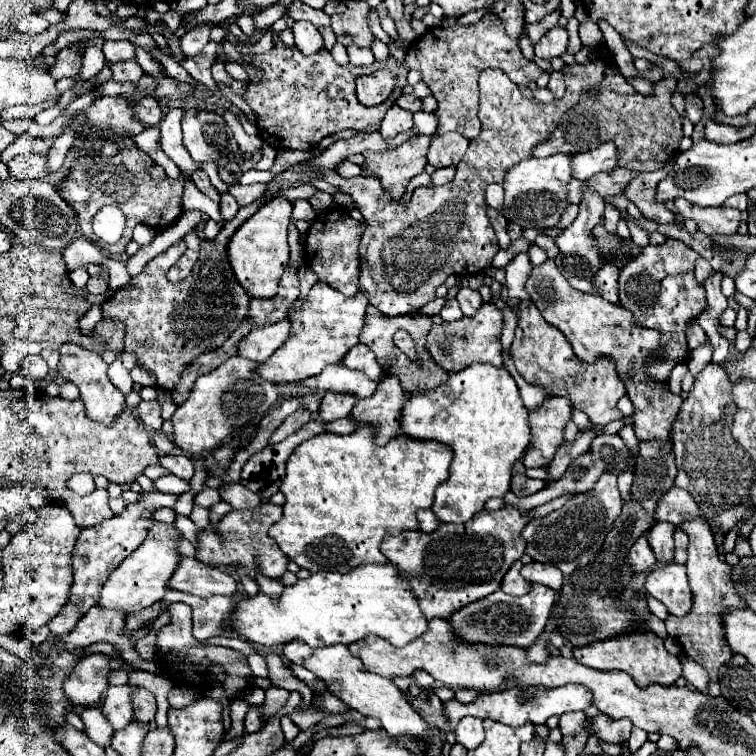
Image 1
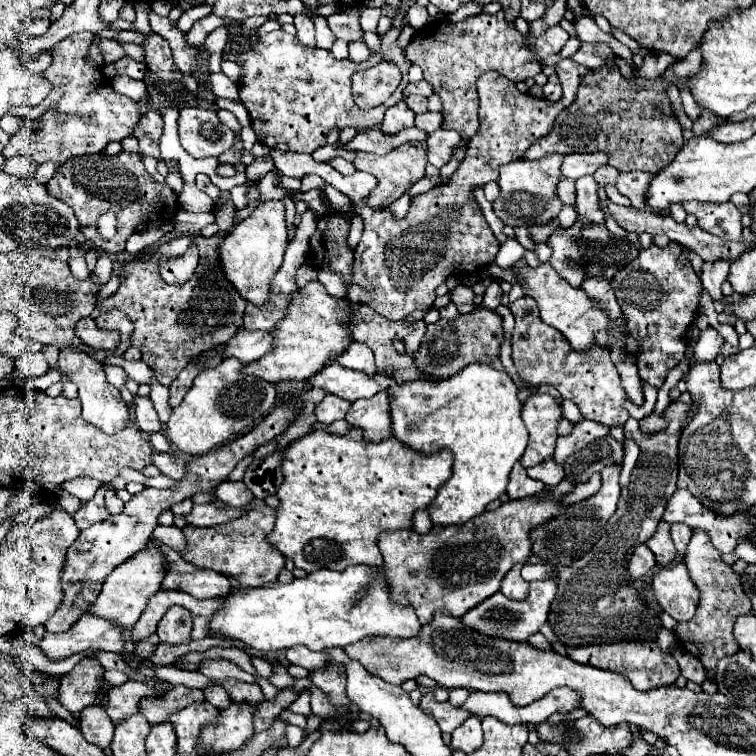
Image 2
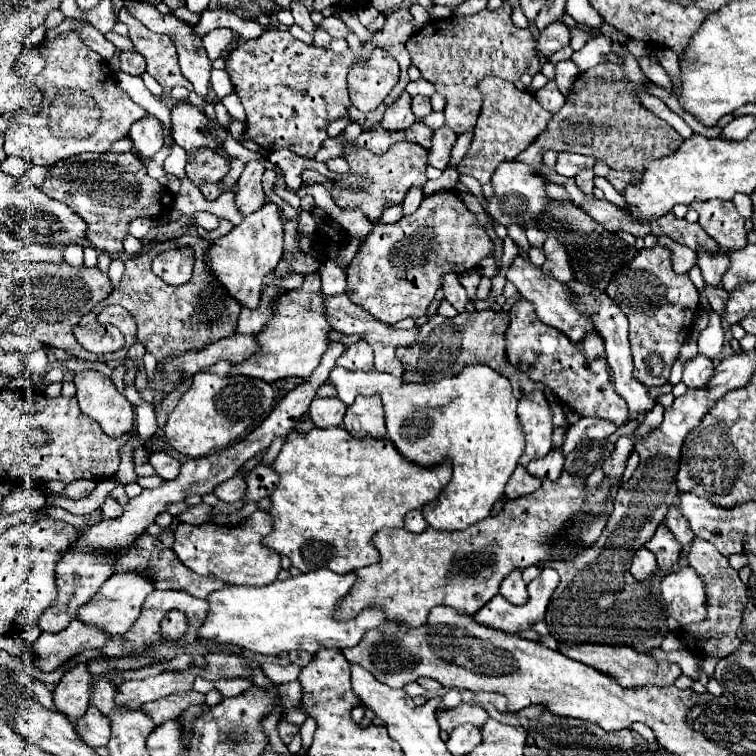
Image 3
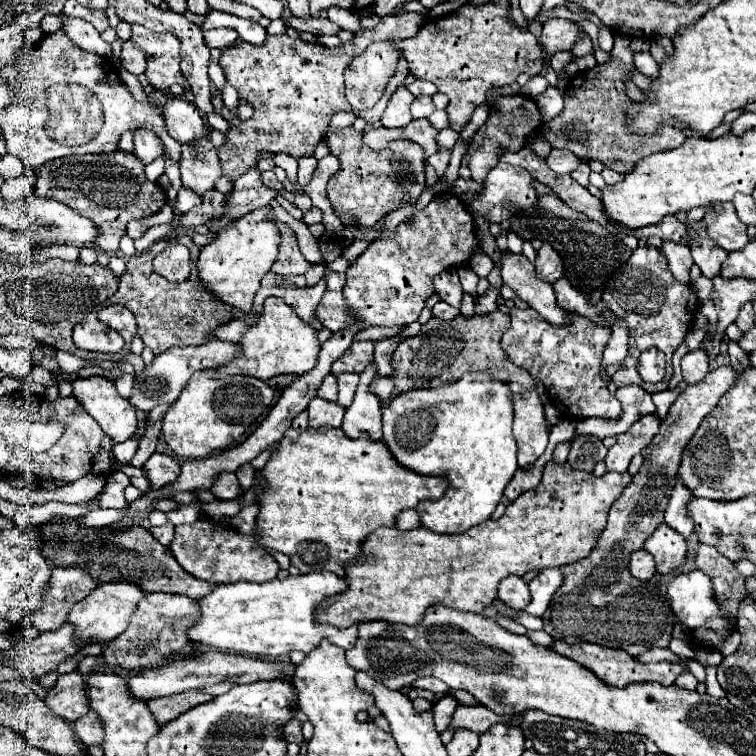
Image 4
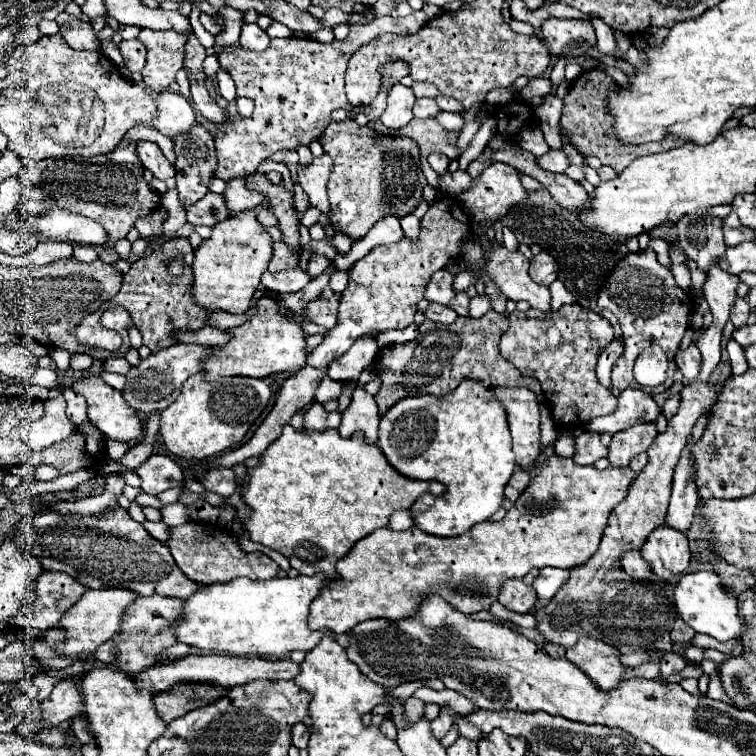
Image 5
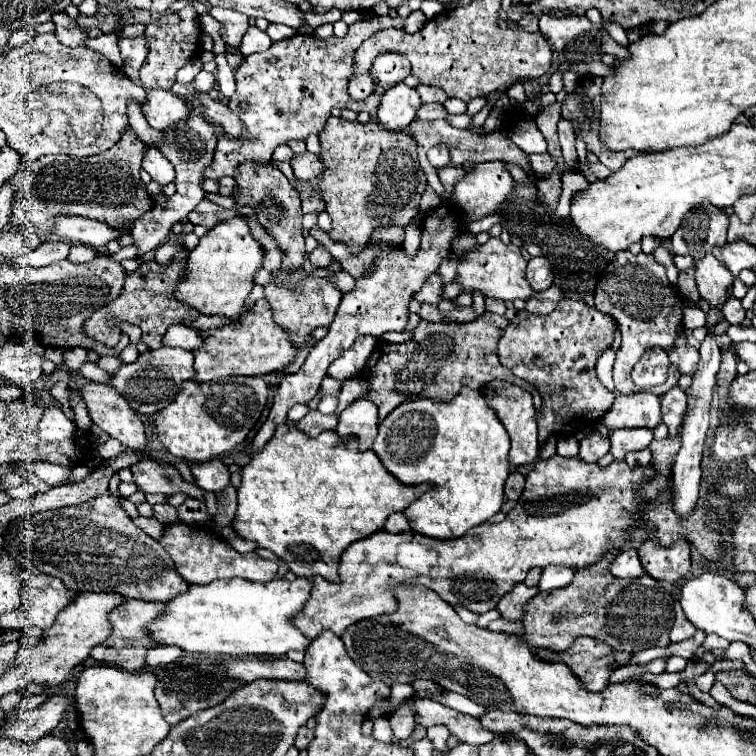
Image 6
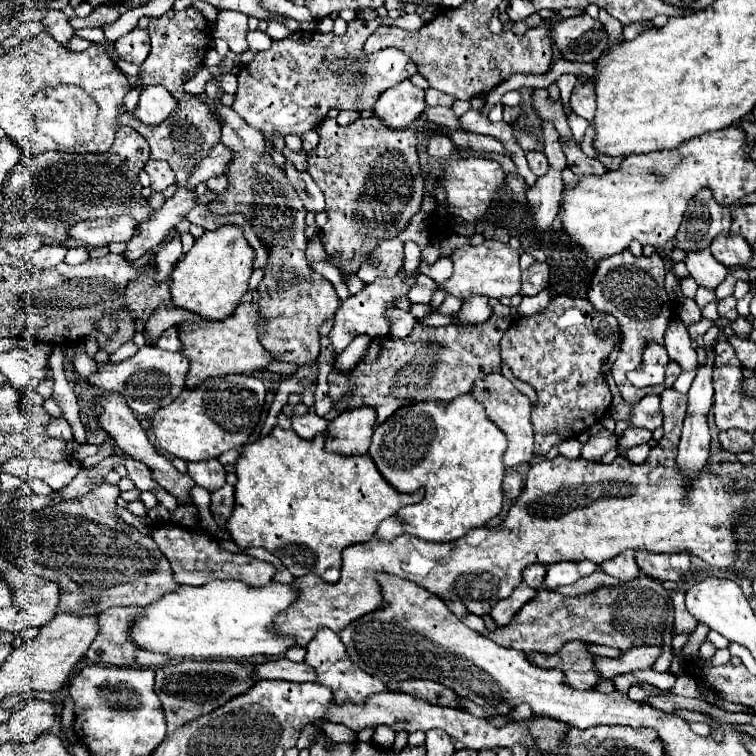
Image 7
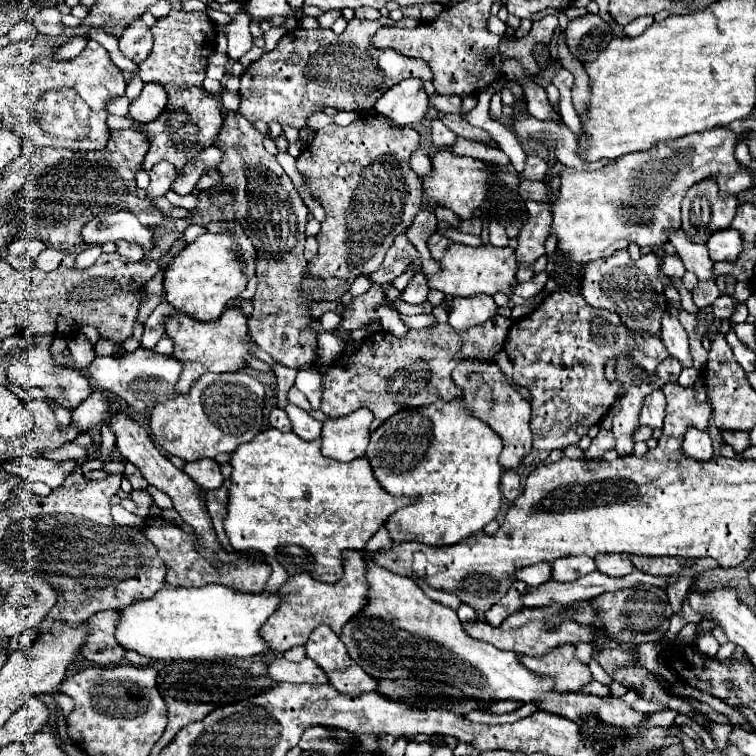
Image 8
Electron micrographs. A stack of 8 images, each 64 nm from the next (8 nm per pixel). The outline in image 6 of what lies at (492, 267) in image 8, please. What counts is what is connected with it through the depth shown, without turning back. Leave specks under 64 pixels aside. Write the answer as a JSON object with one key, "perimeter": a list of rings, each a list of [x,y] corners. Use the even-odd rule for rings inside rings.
{"perimeter":[[[490,238],[486,244],[466,250],[466,254],[458,262],[458,274],[454,280],[460,284],[460,292],[472,294],[480,290],[484,296],[500,300],[516,300],[516,298],[528,300],[530,296],[534,296],[534,292],[524,278],[524,270],[526,262],[520,254],[520,248],[516,248],[514,244],[502,244],[500,238]]]}

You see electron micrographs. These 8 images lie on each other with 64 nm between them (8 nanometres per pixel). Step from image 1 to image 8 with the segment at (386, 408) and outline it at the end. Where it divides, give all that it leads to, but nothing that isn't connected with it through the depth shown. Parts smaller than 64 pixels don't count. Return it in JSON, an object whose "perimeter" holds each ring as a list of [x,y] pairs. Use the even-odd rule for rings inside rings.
{"perimeter":[[[366,408],[336,420],[328,418],[322,426],[322,454],[338,462],[362,458],[370,440],[372,420],[374,416]]]}

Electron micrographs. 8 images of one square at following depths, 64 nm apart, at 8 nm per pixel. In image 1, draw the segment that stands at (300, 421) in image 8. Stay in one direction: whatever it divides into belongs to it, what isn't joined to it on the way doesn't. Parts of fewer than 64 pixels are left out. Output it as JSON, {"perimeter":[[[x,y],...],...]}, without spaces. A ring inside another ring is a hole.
{"perimeter":[[[326,392],[322,404],[320,404],[320,418],[324,422],[332,422],[338,418],[346,418],[358,398],[348,396],[348,394],[338,394],[338,392]]]}

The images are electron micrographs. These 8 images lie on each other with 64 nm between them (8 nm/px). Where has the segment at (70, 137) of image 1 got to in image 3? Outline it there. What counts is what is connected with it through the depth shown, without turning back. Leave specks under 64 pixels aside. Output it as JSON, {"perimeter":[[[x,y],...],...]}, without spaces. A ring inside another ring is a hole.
{"perimeter":[[[33,166],[29,168],[16,184],[16,188],[26,188],[26,186],[42,186],[48,173],[48,167]]]}

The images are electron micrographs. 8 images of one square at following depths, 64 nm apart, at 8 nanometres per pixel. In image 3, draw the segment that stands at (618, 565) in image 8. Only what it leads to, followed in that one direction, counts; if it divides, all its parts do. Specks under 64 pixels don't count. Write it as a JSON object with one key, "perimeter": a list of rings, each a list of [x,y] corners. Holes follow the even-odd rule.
{"perimeter":[[[646,548],[636,550],[636,554],[632,558],[632,566],[630,566],[630,574],[636,580],[646,580],[656,568],[658,568],[656,558],[654,558],[654,554],[650,550],[646,550]]]}

